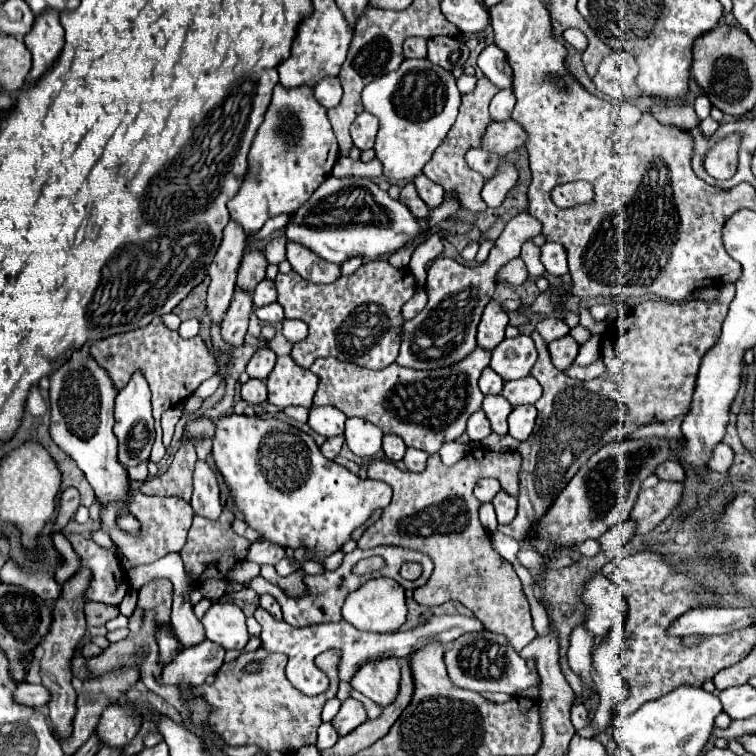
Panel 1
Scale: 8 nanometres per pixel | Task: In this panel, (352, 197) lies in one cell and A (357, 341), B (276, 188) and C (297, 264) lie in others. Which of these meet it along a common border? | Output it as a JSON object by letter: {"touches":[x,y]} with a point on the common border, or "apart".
{"A":{"touches":[375,259]},"B":{"touches":[311,195]},"C":{"touches":[313,252]}}

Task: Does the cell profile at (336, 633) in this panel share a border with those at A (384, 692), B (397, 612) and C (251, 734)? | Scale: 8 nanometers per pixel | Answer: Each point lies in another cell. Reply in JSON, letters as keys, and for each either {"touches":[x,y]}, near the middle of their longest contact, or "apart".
{"A":{"touches":[373,661]},"B":{"touches":[366,630]},"C":{"touches":[315,665]}}

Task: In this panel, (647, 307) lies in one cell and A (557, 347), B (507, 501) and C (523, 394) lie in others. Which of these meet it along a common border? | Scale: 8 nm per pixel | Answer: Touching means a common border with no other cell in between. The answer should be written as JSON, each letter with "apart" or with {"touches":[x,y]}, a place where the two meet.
{"A":{"touches":[551,360]},"B":{"touches":[514,516]},"C":{"touches":[540,385]}}

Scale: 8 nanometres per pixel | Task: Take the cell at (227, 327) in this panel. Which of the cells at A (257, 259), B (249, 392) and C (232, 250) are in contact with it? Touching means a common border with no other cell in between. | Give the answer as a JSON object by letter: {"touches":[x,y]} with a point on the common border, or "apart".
{"A":{"touches":[243,290]},"B":"apart","C":{"touches":[227,308]}}

